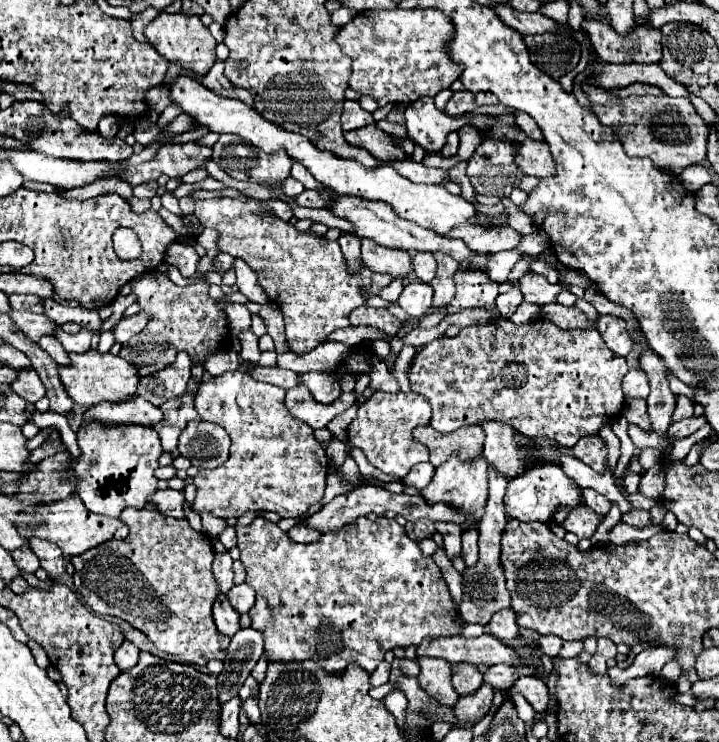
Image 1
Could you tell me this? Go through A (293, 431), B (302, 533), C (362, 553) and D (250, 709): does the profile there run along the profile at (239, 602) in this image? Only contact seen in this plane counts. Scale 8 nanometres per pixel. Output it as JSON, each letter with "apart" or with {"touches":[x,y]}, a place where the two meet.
{"A":"apart","B":"apart","C":{"touches":[255,595]},"D":"apart"}

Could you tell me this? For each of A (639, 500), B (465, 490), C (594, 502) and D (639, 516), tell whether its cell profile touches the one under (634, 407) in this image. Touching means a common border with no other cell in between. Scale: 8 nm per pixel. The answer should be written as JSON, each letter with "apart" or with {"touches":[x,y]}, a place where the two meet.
{"A":"apart","B":"apart","C":"apart","D":"apart"}

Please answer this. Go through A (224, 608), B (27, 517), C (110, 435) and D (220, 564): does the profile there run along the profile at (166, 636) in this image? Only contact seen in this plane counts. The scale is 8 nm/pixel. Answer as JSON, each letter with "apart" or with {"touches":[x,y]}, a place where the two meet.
{"A":{"touches":[214,620]},"B":{"touches":[106,540]},"C":{"touches":[132,507]},"D":{"touches":[213,575]}}

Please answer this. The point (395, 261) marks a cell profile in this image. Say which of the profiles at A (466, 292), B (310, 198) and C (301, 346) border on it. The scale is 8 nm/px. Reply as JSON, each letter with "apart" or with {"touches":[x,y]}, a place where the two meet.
{"A":"apart","B":"apart","C":{"touches":[379,272]}}

